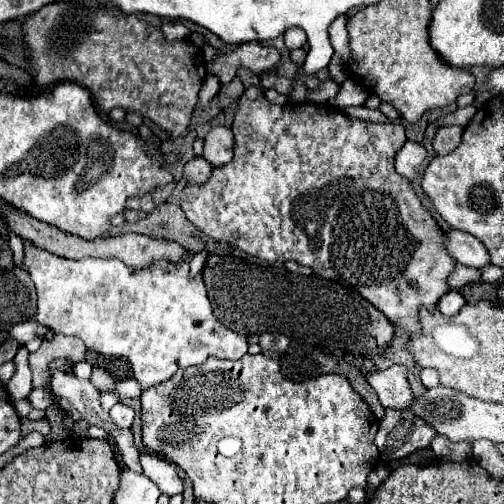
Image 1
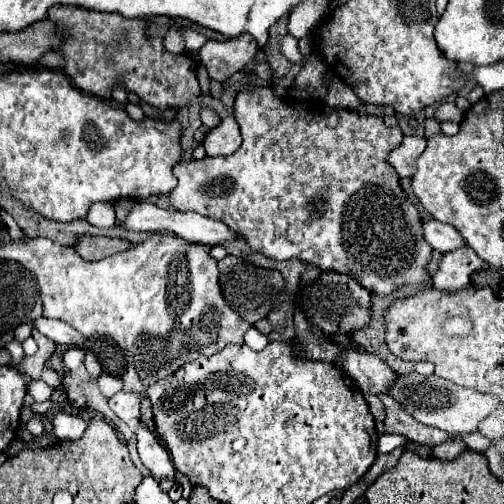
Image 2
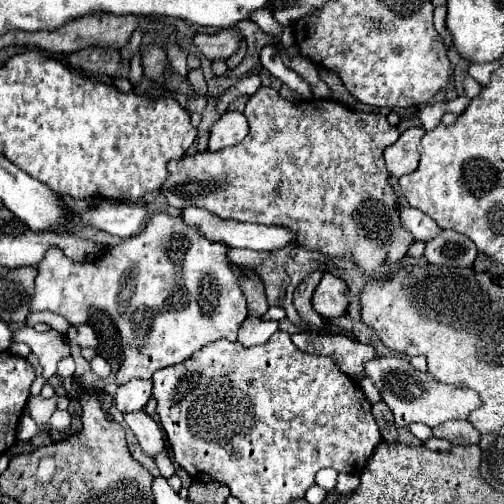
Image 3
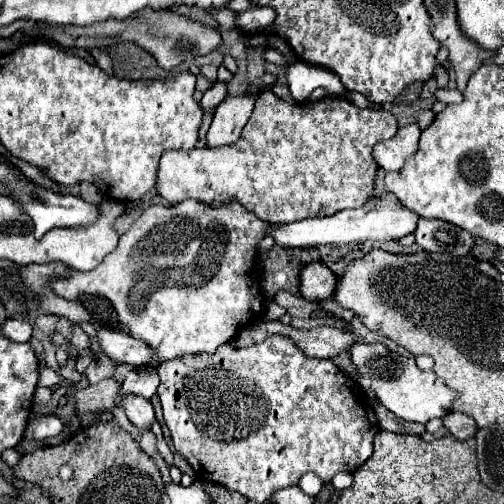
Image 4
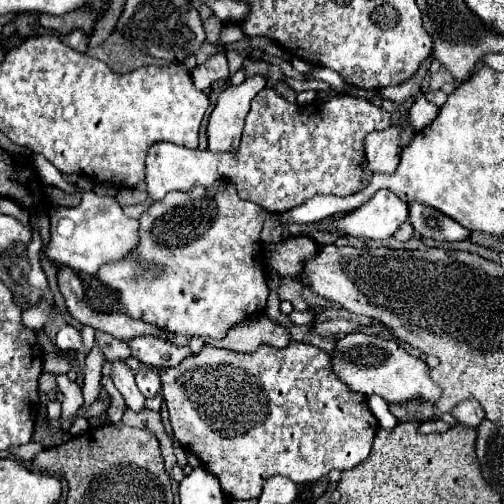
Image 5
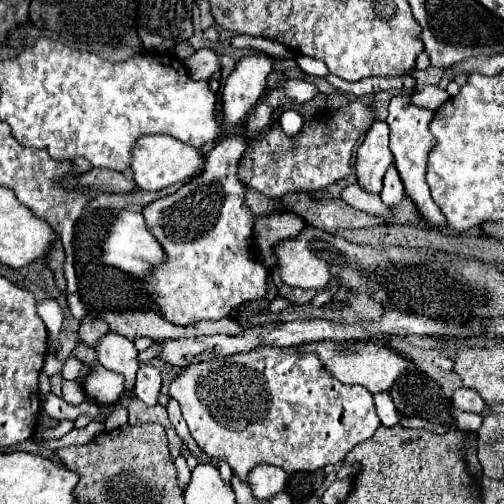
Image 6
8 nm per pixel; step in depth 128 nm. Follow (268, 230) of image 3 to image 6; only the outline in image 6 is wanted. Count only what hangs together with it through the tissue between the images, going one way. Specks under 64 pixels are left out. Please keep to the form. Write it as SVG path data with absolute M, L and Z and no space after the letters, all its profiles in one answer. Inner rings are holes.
M386 176L384 178L384 188L380 192L380 198L388 208L398 208L402 204L404 186L402 186L400 176Z

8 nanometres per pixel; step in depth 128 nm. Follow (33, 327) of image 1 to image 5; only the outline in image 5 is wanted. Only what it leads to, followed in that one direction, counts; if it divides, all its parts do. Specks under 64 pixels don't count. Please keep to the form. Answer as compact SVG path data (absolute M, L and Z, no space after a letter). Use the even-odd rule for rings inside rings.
M138 336L136 340L126 340L130 352L134 358L138 358L146 366L156 366L156 368L168 368L180 364L186 356L190 356L190 348L178 348L174 344L168 344L162 338L154 336Z

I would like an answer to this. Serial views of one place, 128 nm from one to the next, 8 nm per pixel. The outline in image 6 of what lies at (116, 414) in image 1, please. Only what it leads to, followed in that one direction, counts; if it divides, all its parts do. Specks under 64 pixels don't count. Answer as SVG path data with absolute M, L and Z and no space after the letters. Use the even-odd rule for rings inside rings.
M140 366L138 376L136 376L136 386L134 386L134 394L144 400L148 406L156 404L158 392L160 392L160 372L154 366Z

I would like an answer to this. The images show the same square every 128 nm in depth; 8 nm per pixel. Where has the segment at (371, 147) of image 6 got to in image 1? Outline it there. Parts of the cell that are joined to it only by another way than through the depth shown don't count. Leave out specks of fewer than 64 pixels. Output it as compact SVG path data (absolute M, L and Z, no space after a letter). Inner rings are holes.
M408 140L404 148L396 154L396 172L408 180L414 180L426 166L426 158L428 158L426 148L418 142Z

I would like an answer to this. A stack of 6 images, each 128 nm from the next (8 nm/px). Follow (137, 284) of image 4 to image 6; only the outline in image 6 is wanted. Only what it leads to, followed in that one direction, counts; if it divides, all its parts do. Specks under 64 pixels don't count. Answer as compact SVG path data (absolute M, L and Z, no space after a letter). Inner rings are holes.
M248 56L248 58L238 60L234 72L228 76L224 90L222 90L222 122L220 124L222 124L224 136L216 142L214 150L206 156L208 170L202 172L202 176L186 182L174 194L158 198L156 202L148 204L142 210L146 228L160 242L166 258L164 258L164 264L158 264L156 268L152 268L148 276L142 276L138 280L142 282L142 290L148 294L158 314L164 316L164 320L172 320L174 324L188 326L200 320L216 322L220 318L228 318L230 312L242 306L244 302L260 300L260 298L266 298L268 294L268 270L260 262L256 262L250 252L256 216L246 206L246 188L238 184L236 164L242 152L246 150L246 142L242 134L246 116L256 108L266 88L266 78L272 72L272 62L274 60L270 56Z

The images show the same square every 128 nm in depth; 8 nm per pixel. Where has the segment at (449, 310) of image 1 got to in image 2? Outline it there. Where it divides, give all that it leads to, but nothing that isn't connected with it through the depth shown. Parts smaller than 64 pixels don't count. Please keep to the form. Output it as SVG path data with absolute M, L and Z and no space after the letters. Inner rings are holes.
M466 246L454 252L444 254L438 272L432 276L434 288L446 294L456 294L470 284L470 274L478 270L486 270L488 264L476 256L476 252Z

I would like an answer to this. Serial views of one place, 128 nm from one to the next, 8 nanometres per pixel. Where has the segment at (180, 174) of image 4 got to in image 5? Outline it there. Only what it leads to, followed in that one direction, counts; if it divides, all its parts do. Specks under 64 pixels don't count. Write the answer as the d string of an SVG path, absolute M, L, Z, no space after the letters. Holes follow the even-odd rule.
M264 88L252 100L252 110L248 112L240 148L236 152L214 154L210 150L188 150L172 142L158 142L148 150L146 156L146 186L154 200L162 200L168 192L190 192L194 186L212 188L218 182L230 182L236 186L242 200L254 202L266 212L282 214L288 212L312 196L352 196L362 186L364 176L364 140L370 132L380 132L390 128L390 114L370 100L360 100L350 94L332 96L328 100L318 100L316 104L290 104L280 98L272 88Z

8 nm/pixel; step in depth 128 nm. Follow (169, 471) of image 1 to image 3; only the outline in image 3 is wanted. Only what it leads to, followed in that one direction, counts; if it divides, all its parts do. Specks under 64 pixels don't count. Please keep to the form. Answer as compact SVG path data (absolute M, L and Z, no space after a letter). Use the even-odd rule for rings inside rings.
M144 410L126 414L124 420L130 426L130 430L134 432L134 436L136 436L140 448L144 450L144 454L156 460L156 456L164 450L164 436L162 436L158 424Z

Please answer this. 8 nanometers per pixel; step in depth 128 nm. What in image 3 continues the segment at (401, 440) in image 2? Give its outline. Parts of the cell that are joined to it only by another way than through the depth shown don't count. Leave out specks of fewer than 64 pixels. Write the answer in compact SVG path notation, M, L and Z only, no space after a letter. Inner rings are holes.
M412 423L407 426L407 429L423 442L433 437L432 428L422 423Z

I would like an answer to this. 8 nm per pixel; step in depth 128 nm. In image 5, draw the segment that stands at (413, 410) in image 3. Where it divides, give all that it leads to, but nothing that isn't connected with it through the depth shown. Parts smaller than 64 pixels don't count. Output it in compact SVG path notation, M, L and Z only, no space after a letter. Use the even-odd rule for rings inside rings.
M348 334L340 338L332 354L332 366L338 378L344 380L352 390L362 392L366 396L378 394L388 404L420 400L436 406L442 396L442 388L430 378L430 370L420 358L410 356L392 340L378 338L372 334Z

